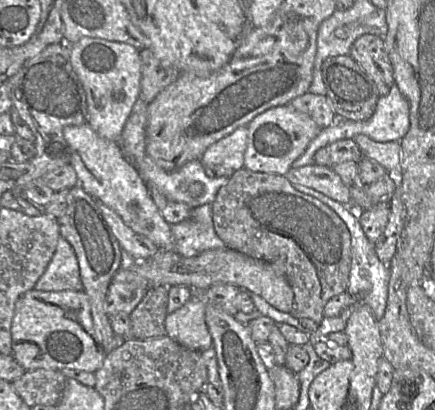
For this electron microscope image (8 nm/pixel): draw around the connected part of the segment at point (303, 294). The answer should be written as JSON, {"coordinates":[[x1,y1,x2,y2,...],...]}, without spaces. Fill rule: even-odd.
{"coordinates":[[245,167,234,171,228,182,219,189,215,200,212,202,212,217,215,232,223,241,225,247,266,263,284,265,284,275,294,293,293,304,289,312,293,317,297,319,312,319,317,324,320,324,325,317,323,311,326,303,331,298,346,292,351,268,351,235,347,226,337,213,327,205,310,195,296,190,286,176,273,173,253,172]]}

